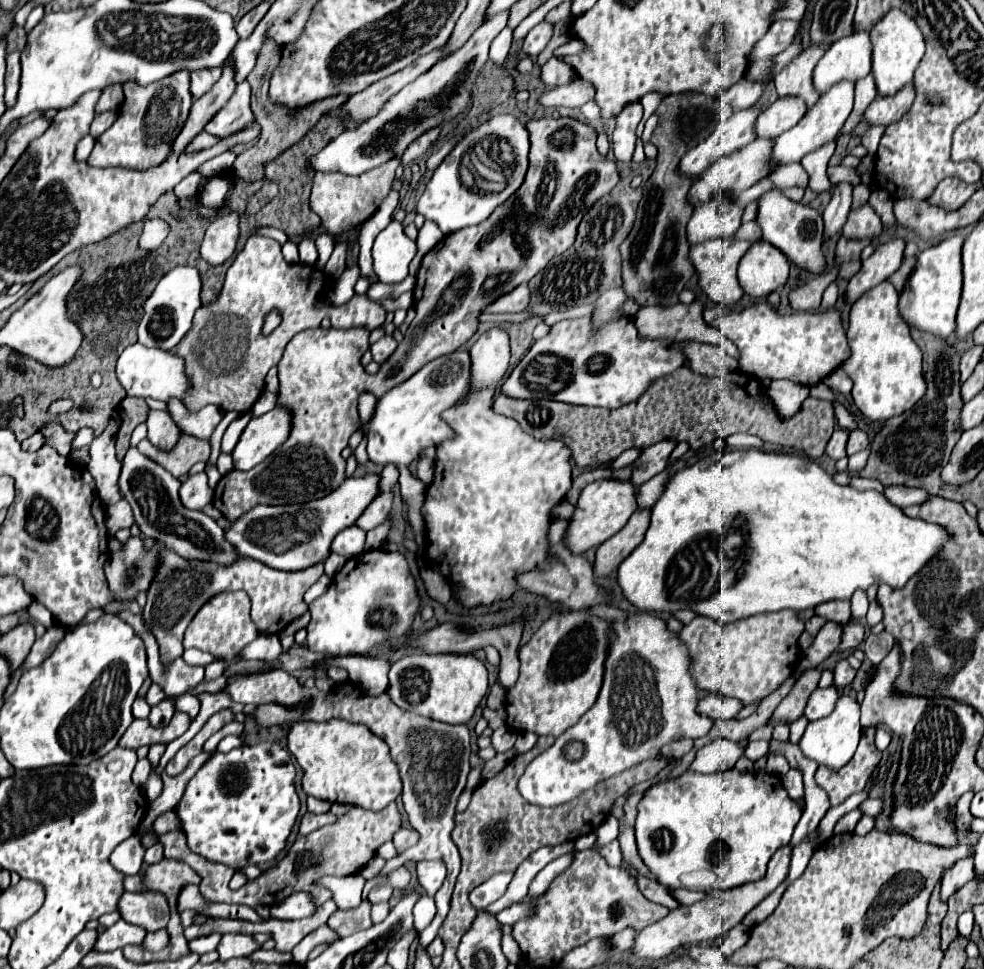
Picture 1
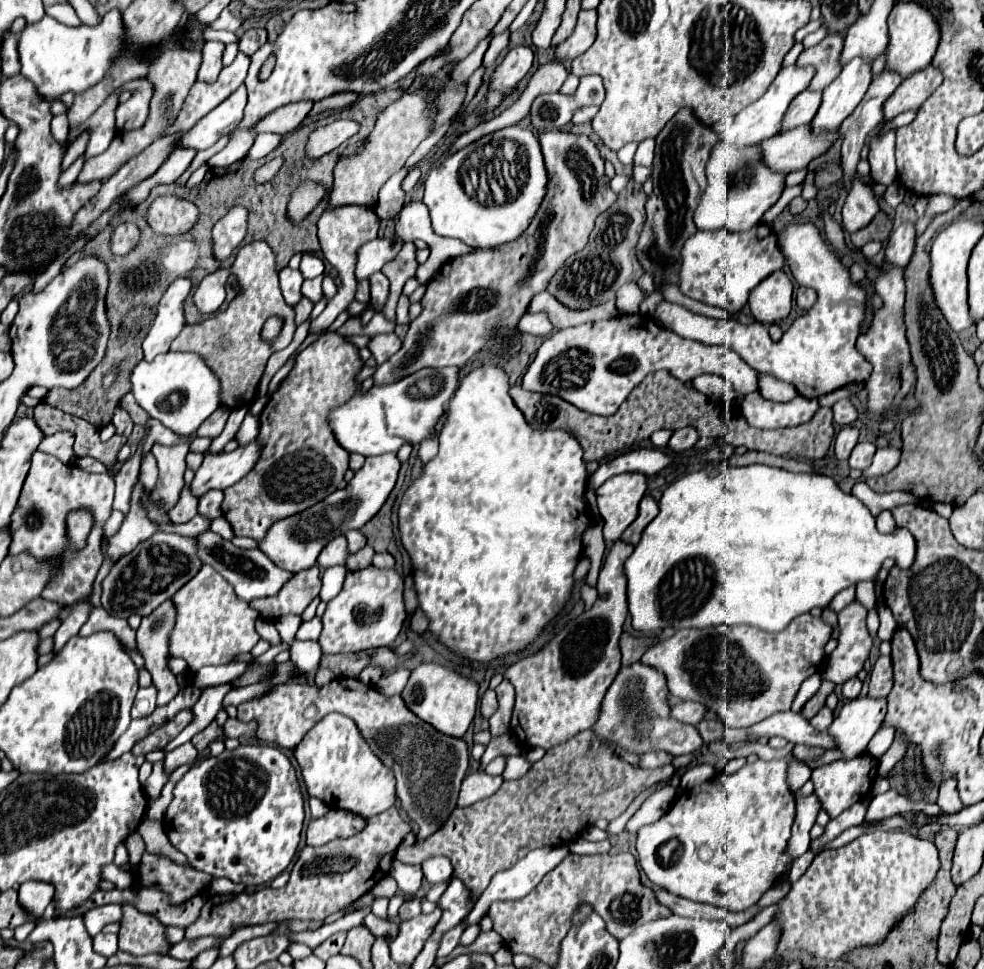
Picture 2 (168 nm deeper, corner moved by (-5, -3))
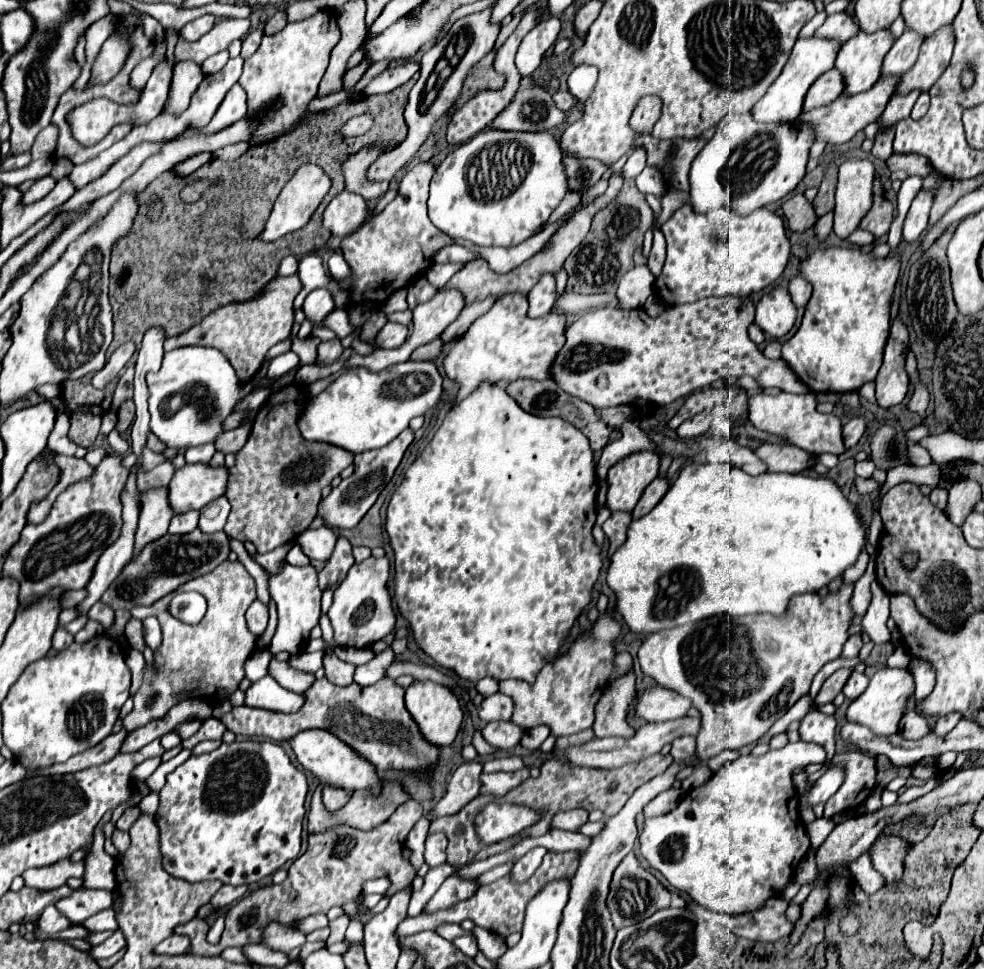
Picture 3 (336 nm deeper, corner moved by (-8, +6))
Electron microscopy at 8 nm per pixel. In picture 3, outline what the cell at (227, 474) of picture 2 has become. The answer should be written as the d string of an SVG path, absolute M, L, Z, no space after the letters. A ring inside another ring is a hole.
M185 464L169 484L169 502L175 514L199 510L219 498L229 480L229 468L211 464Z

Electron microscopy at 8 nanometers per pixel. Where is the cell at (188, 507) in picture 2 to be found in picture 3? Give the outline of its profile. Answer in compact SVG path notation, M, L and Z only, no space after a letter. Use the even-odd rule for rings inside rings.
M195 510L183 512L181 516L173 516L169 532L171 534L187 534L197 528L197 520L199 520L199 512L195 512Z

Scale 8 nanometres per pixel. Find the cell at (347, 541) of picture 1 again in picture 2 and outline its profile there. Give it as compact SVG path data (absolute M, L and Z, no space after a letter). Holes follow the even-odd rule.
M340 535L340 537L334 537L332 541L328 541L328 545L320 551L316 563L324 569L328 567L334 567L334 565L344 565L348 559L348 553L346 553L346 537Z

